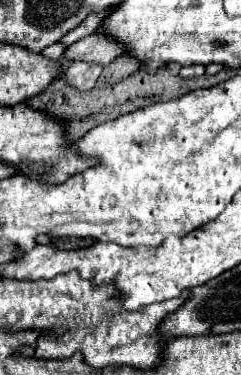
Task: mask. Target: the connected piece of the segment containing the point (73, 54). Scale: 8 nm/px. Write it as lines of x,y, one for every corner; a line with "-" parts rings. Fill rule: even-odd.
98,32
70,44
66,48
66,58
72,58
72,60
82,58
92,64
100,62
104,66
110,64
120,54
122,54
122,48
118,48
118,44
114,44
114,40
106,40
106,36
98,36

